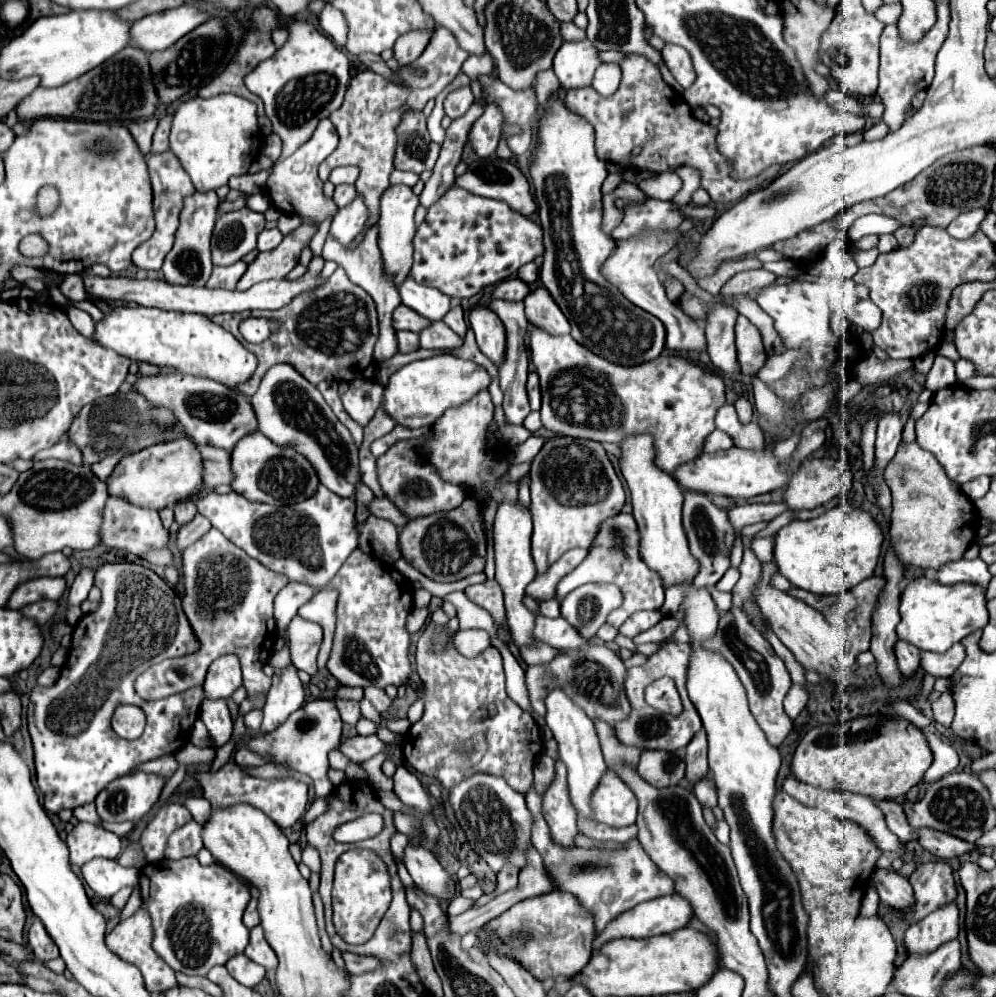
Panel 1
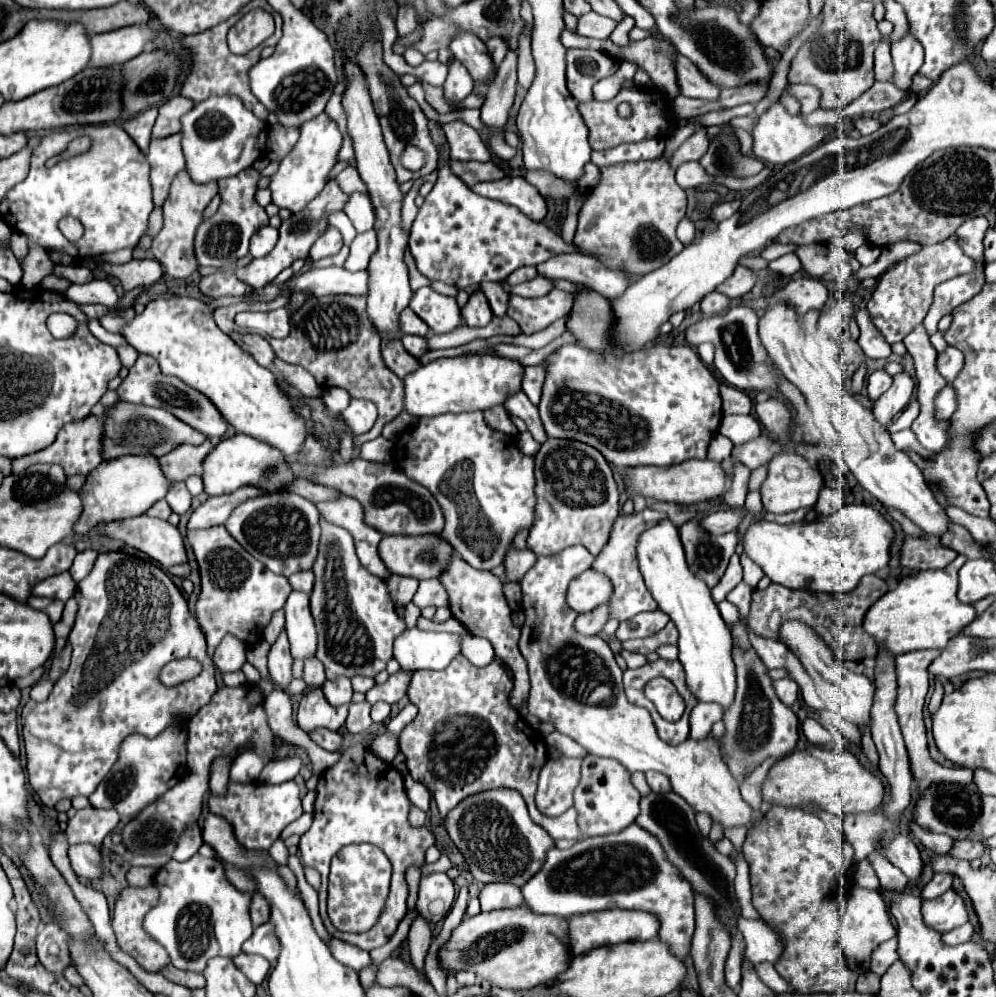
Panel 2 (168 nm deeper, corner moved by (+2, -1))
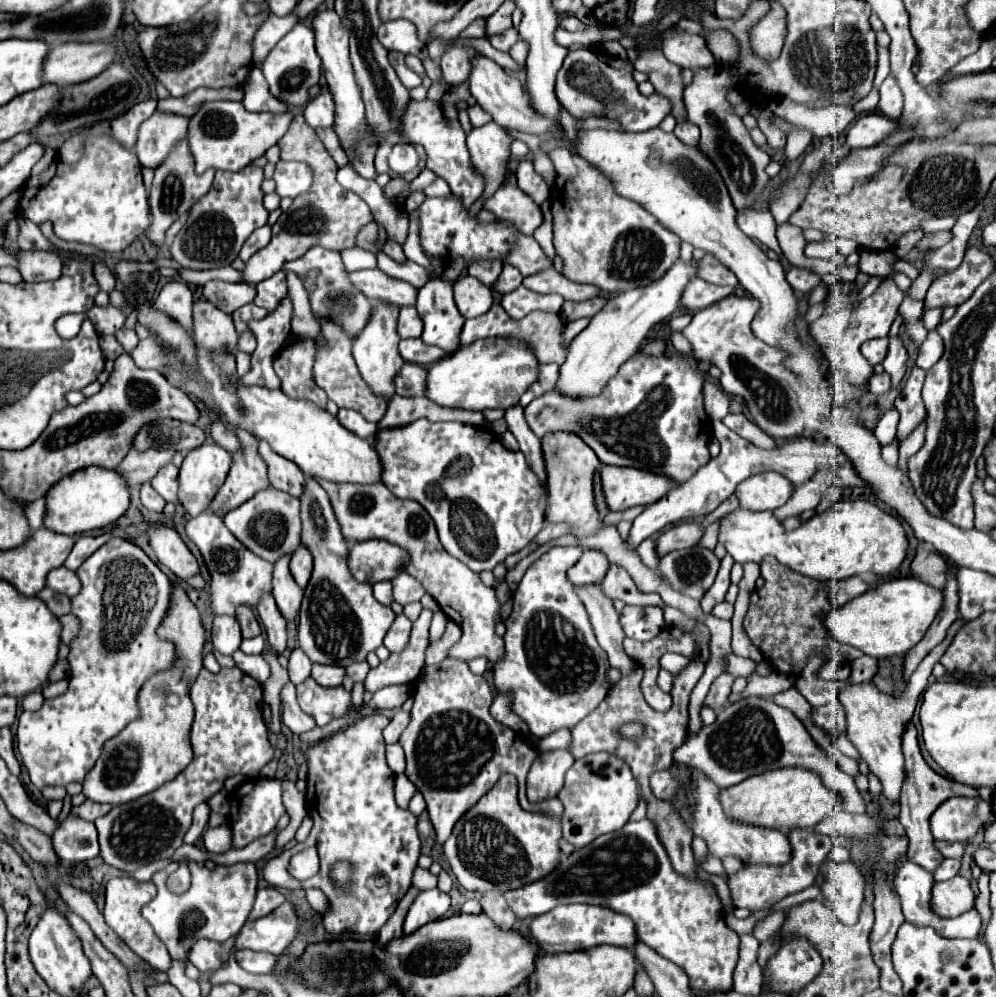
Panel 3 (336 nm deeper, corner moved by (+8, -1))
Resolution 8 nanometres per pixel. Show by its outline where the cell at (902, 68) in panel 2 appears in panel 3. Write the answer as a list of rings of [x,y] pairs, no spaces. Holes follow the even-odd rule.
[[[889,74],[885,78],[885,82],[879,88],[879,94],[881,94],[879,110],[885,116],[897,120],[901,116],[901,110],[903,110],[903,92],[901,92],[901,88],[899,88],[899,84],[897,84],[897,80],[895,80],[893,74]]]

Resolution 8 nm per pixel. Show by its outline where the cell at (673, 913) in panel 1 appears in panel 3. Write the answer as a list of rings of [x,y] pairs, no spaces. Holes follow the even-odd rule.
[[[571,904],[571,906],[559,906],[547,914],[537,916],[529,926],[531,938],[549,954],[559,952],[575,952],[585,950],[601,944],[613,944],[613,946],[627,946],[633,948],[637,942],[637,928],[635,922],[627,914],[619,914],[611,908],[603,906],[589,906],[589,904]]]

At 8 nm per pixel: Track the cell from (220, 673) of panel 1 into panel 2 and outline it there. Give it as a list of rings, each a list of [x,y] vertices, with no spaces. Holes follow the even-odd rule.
[[[227,634],[213,654],[213,662],[217,670],[219,672],[241,670],[241,666],[245,664],[245,650],[247,646],[239,638],[233,638],[231,634]]]

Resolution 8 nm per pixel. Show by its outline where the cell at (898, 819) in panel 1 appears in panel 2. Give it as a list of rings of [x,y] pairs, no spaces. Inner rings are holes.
[[[909,824],[909,830],[911,830],[911,834],[925,846],[925,848],[929,848],[931,852],[935,852],[935,854],[947,854],[953,846],[955,846],[955,840],[953,838],[949,838],[949,836],[945,836],[945,834],[933,834],[933,832],[929,832],[929,830],[923,830],[921,826],[917,826],[917,824]]]

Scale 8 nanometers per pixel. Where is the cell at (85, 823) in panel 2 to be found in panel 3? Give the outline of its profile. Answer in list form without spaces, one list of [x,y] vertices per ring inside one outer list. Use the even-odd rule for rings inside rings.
[[[85,800],[81,806],[73,806],[73,808],[71,808],[71,812],[73,812],[75,816],[79,816],[79,818],[83,818],[83,820],[87,820],[87,822],[95,822],[97,818],[105,816],[109,810],[111,810],[111,806],[107,806],[107,804],[97,804],[97,802],[91,802],[91,800]]]

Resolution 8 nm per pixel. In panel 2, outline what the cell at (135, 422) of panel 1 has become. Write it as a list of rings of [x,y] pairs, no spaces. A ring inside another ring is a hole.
[[[119,402],[107,412],[105,420],[105,442],[103,442],[103,456],[105,460],[113,460],[125,454],[153,454],[163,456],[177,448],[179,444],[201,444],[207,436],[199,430],[191,428],[189,424],[175,418],[171,412],[163,408],[149,408],[141,404],[127,404]]]

